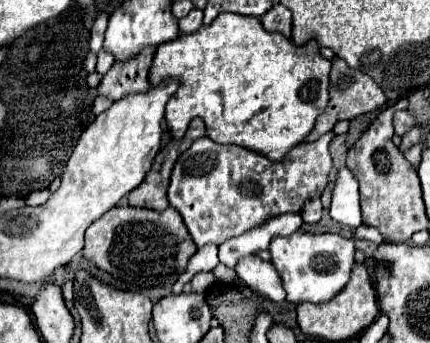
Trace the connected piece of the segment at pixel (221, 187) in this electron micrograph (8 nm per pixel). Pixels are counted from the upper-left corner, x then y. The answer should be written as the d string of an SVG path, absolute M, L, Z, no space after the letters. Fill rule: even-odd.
M327 133L313 143L299 143L281 163L273 163L265 155L245 147L219 145L203 137L177 159L167 191L169 205L181 213L197 247L207 243L221 245L231 237L263 225L271 217L299 213L305 199L321 197L333 167L327 149L331 139L333 133Z

